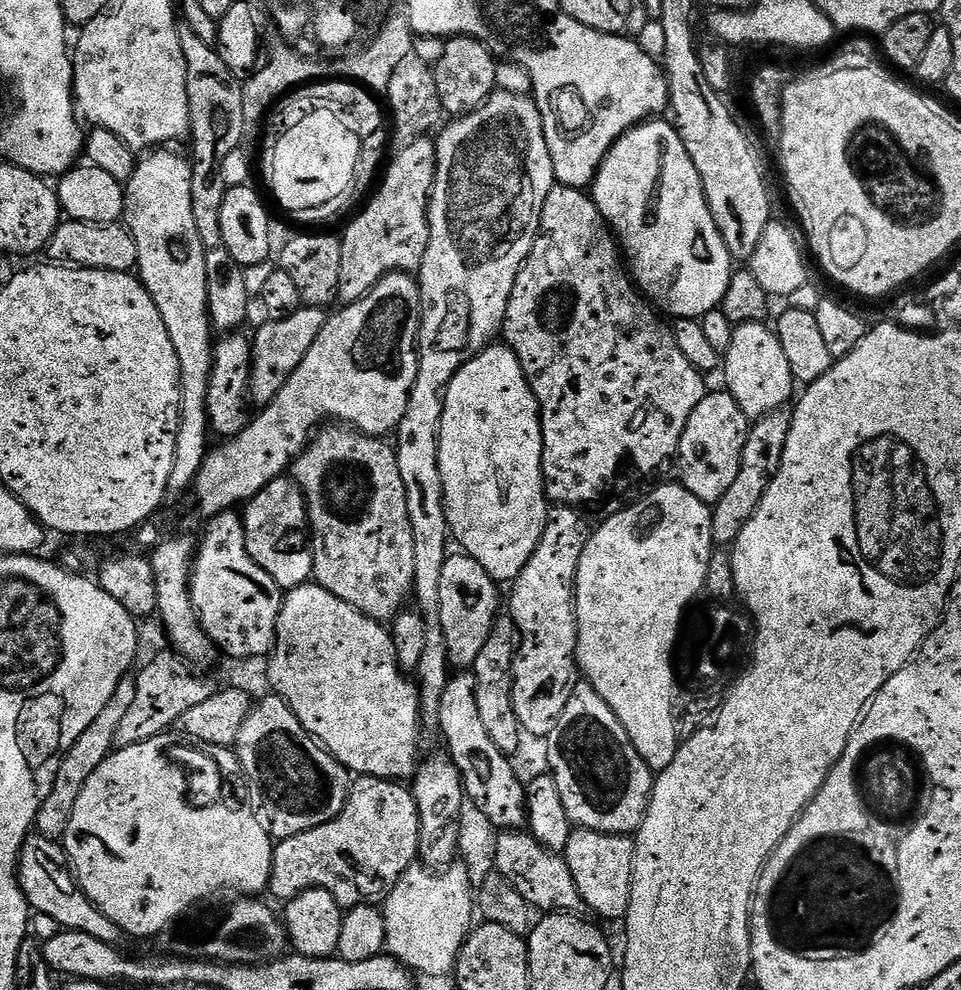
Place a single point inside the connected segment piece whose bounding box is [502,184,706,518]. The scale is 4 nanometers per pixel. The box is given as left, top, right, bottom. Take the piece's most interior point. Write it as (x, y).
(615, 393)

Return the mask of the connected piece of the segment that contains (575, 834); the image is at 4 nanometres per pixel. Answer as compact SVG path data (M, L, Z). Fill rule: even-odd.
M573 827L570 842L566 842L562 855L566 866L570 866L570 874L574 874L574 886L578 886L584 908L597 912L601 921L623 921L630 906L635 839L631 835L611 836L608 832Z

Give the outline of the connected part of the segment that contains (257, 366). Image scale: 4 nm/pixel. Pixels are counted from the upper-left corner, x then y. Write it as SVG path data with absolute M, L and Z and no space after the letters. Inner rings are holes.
M302 306L290 318L281 320L268 320L257 330L256 336L251 337L252 342L252 386L250 389L250 400L253 405L263 406L269 404L286 386L290 374L302 362L306 350L314 346L314 338L322 330L326 319L323 308L310 308Z

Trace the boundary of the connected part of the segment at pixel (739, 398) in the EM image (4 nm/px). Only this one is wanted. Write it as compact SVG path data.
M743 323L733 327L730 350L722 356L723 372L723 387L750 418L770 414L793 399L790 361L782 351L782 342L778 342L775 331L767 323Z

